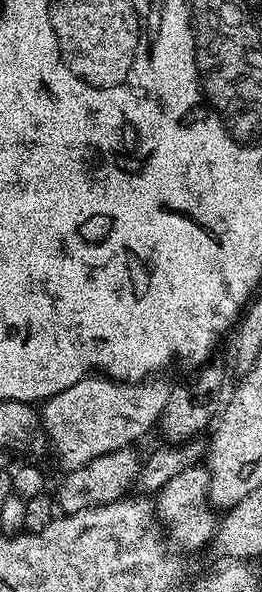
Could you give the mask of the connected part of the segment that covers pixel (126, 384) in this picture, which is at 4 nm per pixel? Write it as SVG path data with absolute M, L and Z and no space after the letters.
M89 375L43 402L39 410L42 428L64 467L85 465L110 451L135 446L139 437L151 429L153 432L170 392L170 385L156 380L160 379L113 381L103 375Z

